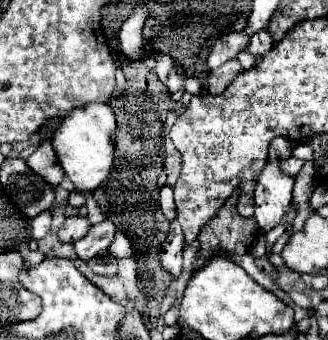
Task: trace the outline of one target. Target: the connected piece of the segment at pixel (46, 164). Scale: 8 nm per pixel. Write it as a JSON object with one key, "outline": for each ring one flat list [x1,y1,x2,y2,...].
{"outline":[[46,140,40,144,40,148,36,152,30,154,30,158,26,160,26,164,38,174,42,176,50,186,58,186,60,180,64,178,64,172,62,168,58,166,58,160,54,156,54,150,52,150,52,144]]}

